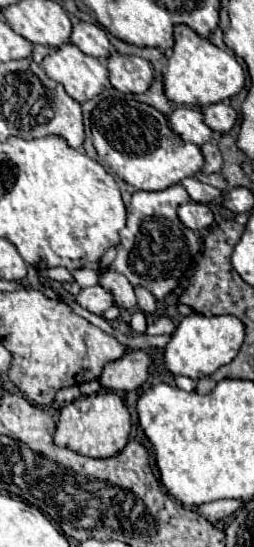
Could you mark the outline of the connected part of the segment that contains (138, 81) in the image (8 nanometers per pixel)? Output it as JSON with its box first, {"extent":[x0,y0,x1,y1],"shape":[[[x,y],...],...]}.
{"extent":[107,52,153,94],"shape":[[[113,52],[107,58],[107,70],[109,70],[109,82],[119,92],[131,92],[141,94],[149,88],[153,82],[153,68],[149,62],[137,56]]]}

